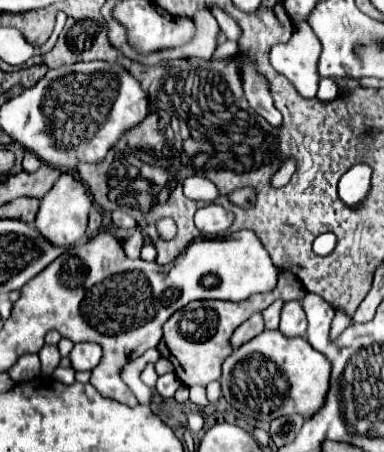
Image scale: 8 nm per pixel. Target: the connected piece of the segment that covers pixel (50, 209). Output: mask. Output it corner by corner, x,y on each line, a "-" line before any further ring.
63,173
53,189
41,199
39,213
35,217
35,227
53,243
53,245
71,245
77,243
81,237
85,237
87,231
87,219
89,219
89,209
93,201
91,195
87,193
85,185
73,175
73,173

